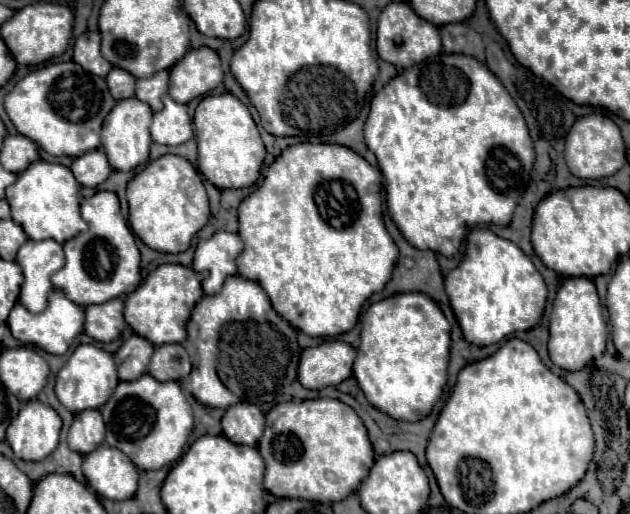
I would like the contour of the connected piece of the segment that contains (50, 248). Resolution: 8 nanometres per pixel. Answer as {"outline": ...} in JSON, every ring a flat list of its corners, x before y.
{"outline":[[54,239,24,243,16,255,16,263,22,267,24,283,20,291,20,303,30,313,40,313,48,305,48,295,54,289,50,283,52,273,64,267,62,245]]}

